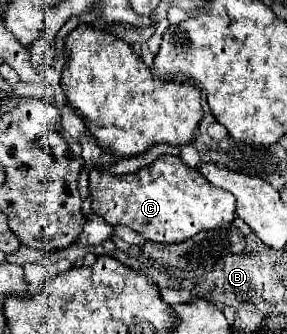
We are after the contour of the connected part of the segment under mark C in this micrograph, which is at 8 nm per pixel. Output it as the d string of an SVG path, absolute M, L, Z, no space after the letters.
M162 155L152 165L140 169L134 175L112 175L108 171L90 171L90 199L94 215L102 217L108 225L126 225L140 233L146 241L154 243L182 243L192 239L200 231L216 229L222 225L230 225L234 221L234 203L236 199L222 189L212 187L198 169L192 169L174 155Z

